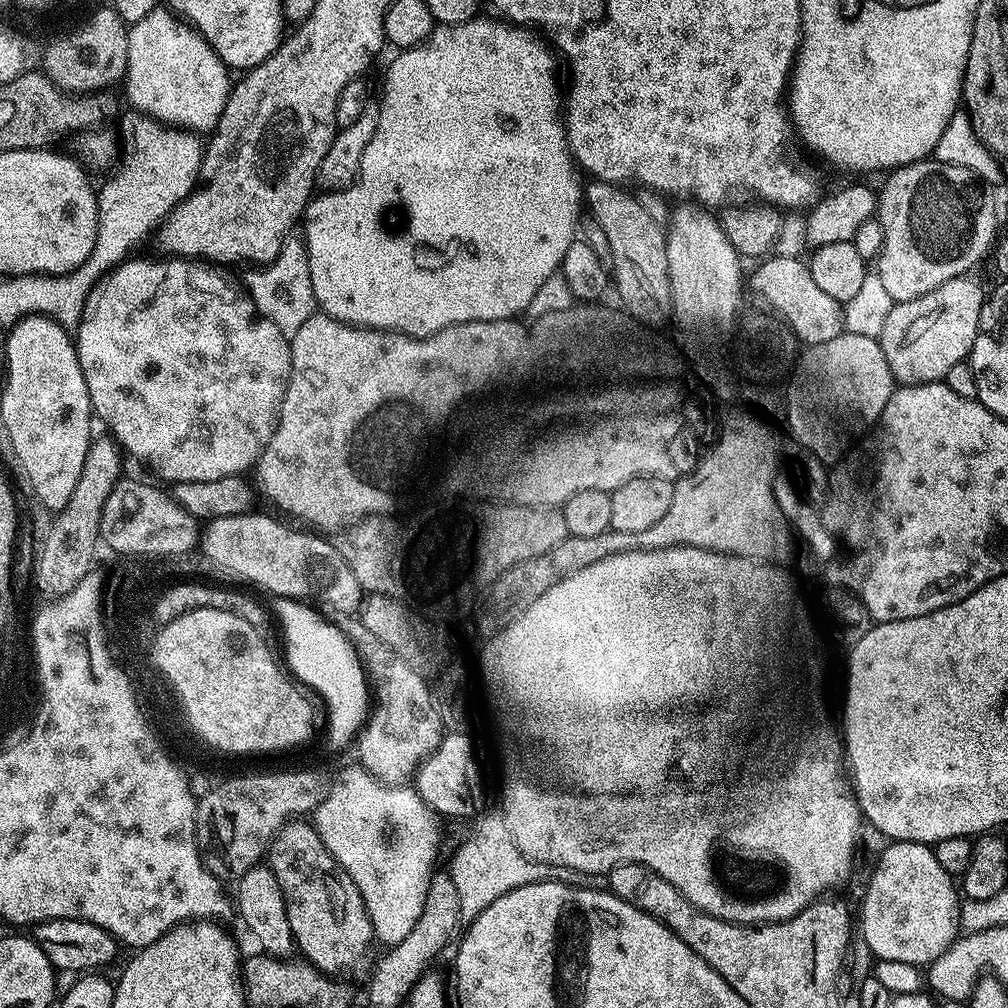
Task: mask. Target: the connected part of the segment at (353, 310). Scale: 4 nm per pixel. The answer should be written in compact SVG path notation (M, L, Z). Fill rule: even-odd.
M504 18L480 19L433 27L423 44L395 53L384 76L380 108L375 109L374 136L366 142L360 173L352 185L341 192L320 194L308 201L302 217L302 239L310 262L310 286L314 286L316 307L323 315L359 328L382 328L401 332L403 336L419 337L432 336L451 324L511 320L531 305L540 287L559 269L572 241L577 239L582 215L581 173L568 149L568 133L564 130L562 88L560 92L560 80L556 77L557 57L547 43L539 44L528 33L531 31L519 23Z

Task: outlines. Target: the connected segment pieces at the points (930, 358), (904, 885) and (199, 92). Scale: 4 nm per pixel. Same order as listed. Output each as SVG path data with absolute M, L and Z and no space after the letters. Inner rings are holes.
M968 274L955 276L918 298L893 303L878 339L882 354L886 354L886 366L890 366L890 374L897 385L943 381L953 366L969 359L974 338L982 330L980 320L986 299L986 292L972 278Z
M898 840L889 843L888 849L875 858L876 869L868 880L868 889L864 892L864 905L860 908L859 935L876 960L910 962L917 966L931 964L934 958L938 958L958 939L958 933L961 931L962 896L958 891L957 881L950 874L946 874L946 870L942 870L935 851L927 844Z
M157 6L150 14L146 14L146 18L128 29L126 85L128 84L128 100L133 104L129 105L137 113L193 134L211 133L218 118L222 118L222 110L232 92L234 80L228 75L228 65L222 62L222 58L218 58L216 51L204 41L203 36L167 7Z

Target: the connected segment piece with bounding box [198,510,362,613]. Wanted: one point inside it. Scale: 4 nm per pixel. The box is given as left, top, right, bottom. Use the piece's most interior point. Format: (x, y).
(263, 551)

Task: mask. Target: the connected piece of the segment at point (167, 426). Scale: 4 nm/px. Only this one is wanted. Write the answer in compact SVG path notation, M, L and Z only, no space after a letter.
M129 258L123 264L117 264L110 272L104 273L100 277L100 281L93 286L90 294L86 298L86 306L82 310L82 318L80 325L74 329L74 343L76 353L78 354L78 362L82 366L82 378L86 378L86 390L90 394L90 402L92 403L93 413L105 424L107 431L110 433L113 440L120 445L125 453L128 452L136 460L141 460L150 471L156 476L161 476L164 480L172 480L173 485L181 484L182 482L214 482L214 478L222 478L223 476L238 476L248 471L259 461L260 455L264 453L264 448L270 442L270 438L276 429L276 418L280 414L280 403L284 397L284 391L288 385L290 378L290 366L292 365L292 345L289 337L282 334L282 330L278 330L278 326L274 326L274 322L270 322L270 318L266 318L254 306L254 302L250 299L247 291L239 279L231 280L227 276L223 267L217 266L211 262L205 262L199 258L160 258L164 260L135 260Z

